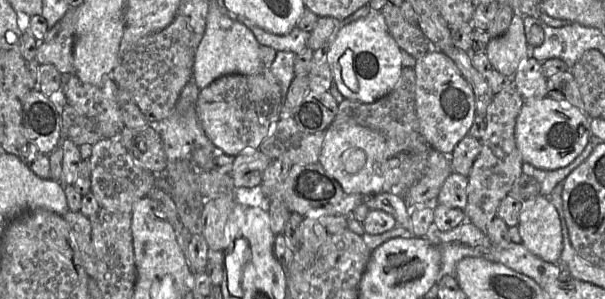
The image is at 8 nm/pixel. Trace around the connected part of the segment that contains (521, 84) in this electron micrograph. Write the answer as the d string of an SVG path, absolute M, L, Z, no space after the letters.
M529 56L512 77L512 83L523 100L540 99L547 94L547 78L541 71L541 63Z

